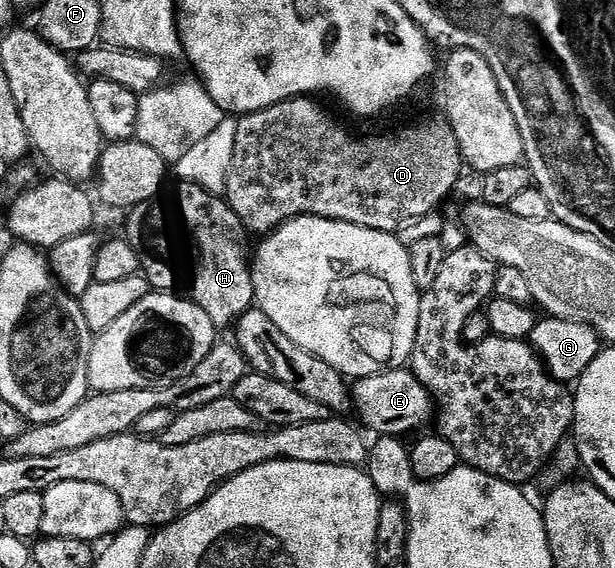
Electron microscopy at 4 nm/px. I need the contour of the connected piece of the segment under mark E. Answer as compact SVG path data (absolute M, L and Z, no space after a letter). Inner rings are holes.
M412 369L385 370L381 374L372 374L356 379L352 383L353 401L356 413L374 430L377 436L406 436L412 430L425 426L429 417L435 414L435 398L422 384Z

